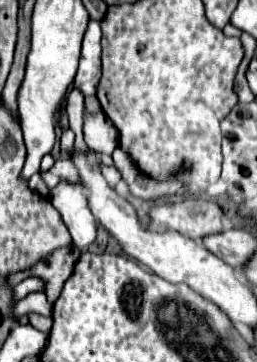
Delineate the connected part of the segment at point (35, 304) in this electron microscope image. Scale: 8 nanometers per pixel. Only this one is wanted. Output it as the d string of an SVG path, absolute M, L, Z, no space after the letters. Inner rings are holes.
M42 291L30 293L22 299L22 307L16 307L16 317L26 315L26 313L38 313L44 317L52 315L52 305L46 301L46 295Z

